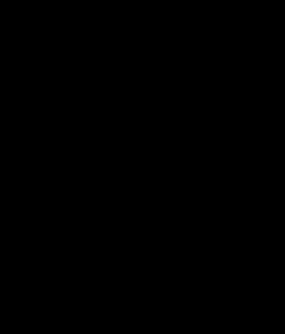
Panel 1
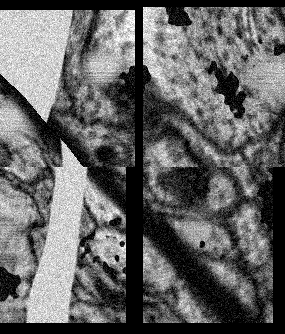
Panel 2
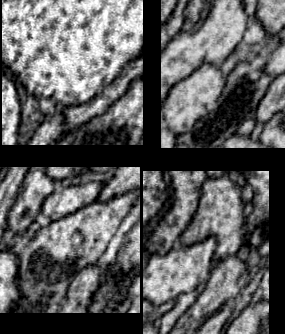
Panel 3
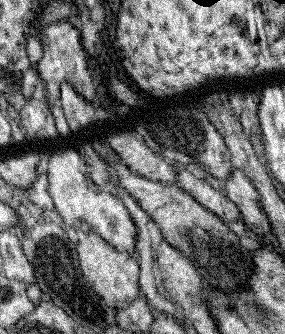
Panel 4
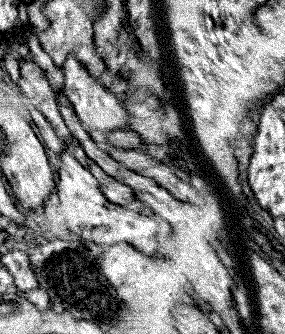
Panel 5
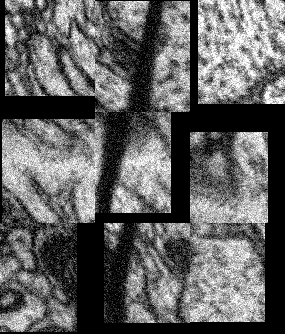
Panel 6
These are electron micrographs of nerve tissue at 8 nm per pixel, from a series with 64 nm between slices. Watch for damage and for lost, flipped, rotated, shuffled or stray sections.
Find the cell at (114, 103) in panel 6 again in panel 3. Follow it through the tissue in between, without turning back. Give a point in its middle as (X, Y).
(182, 269)

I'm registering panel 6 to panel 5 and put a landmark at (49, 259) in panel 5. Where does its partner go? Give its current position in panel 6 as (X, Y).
(55, 248)

